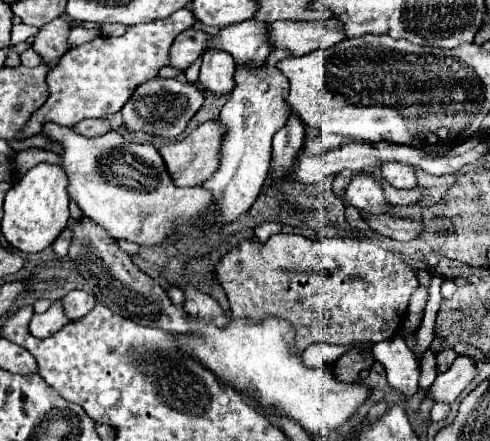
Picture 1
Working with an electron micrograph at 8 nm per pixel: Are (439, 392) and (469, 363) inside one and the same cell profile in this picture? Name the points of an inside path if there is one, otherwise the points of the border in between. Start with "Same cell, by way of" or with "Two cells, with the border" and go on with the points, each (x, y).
Same cell, by way of (454, 387)

